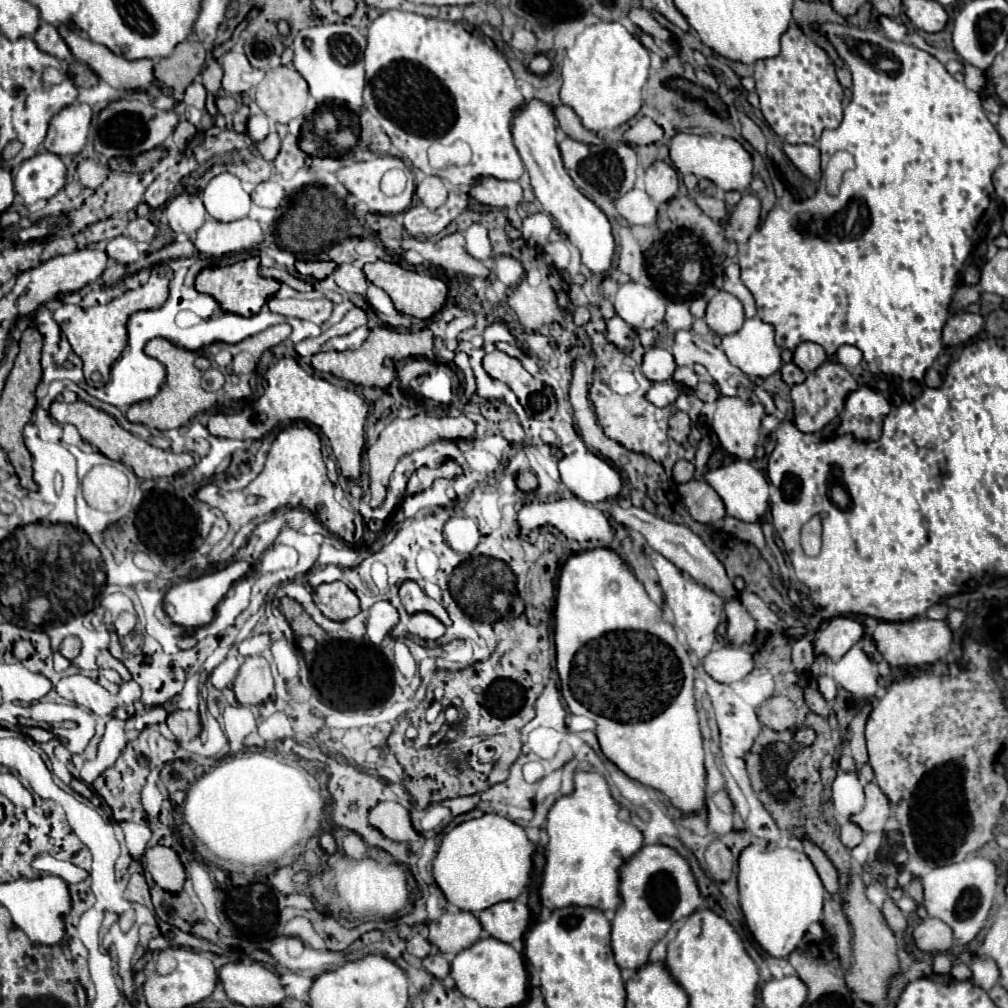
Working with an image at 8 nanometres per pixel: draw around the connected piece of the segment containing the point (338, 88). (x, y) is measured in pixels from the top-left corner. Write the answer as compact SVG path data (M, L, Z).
M315 25L301 29L293 39L293 65L307 81L309 93L317 103L343 101L357 111L363 105L365 69L363 51L367 47L365 35L353 25Z

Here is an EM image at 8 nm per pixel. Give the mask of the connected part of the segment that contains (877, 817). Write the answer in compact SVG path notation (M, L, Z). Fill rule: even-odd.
M875 783L865 785L865 807L851 815L849 821L859 825L865 833L871 831L883 831L887 819L891 817L891 805L887 805L887 797L883 797L883 791Z

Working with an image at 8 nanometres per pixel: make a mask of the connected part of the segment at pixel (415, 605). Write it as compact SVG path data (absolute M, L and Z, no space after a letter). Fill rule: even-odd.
M405 581L405 583L401 585L401 589L399 589L399 595L401 595L403 607L407 609L407 613L425 611L425 613L431 613L433 617L437 617L443 625L449 625L449 623L451 623L445 607L443 607L441 603L433 601L431 597L427 597L415 581Z

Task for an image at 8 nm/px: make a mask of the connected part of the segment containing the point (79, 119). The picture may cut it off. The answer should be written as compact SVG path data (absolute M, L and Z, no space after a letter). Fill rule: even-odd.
M73 103L65 109L61 109L51 121L49 121L49 131L43 141L43 147L49 153L55 153L59 157L75 157L85 141L87 141L87 131L91 123L91 107Z

